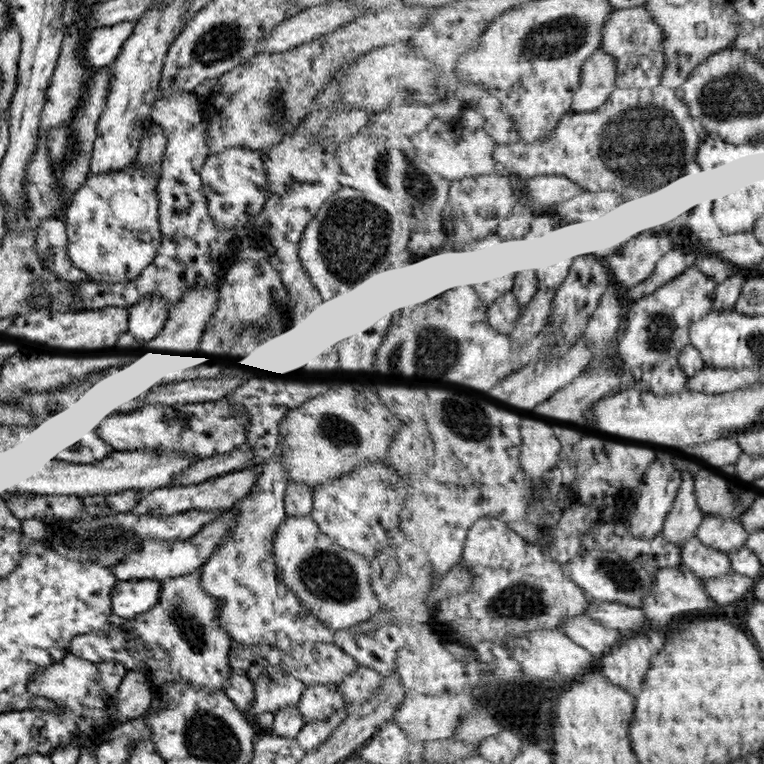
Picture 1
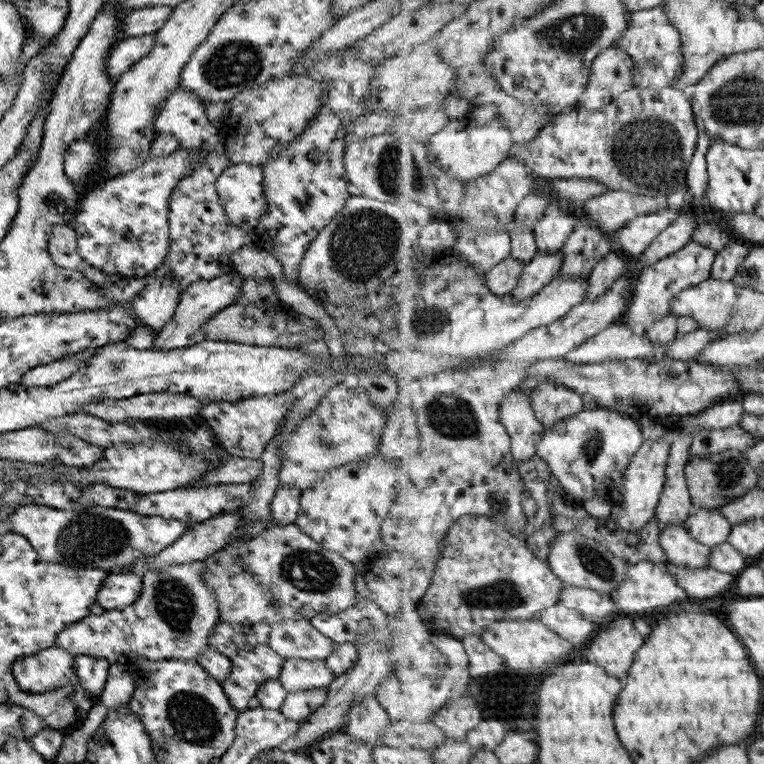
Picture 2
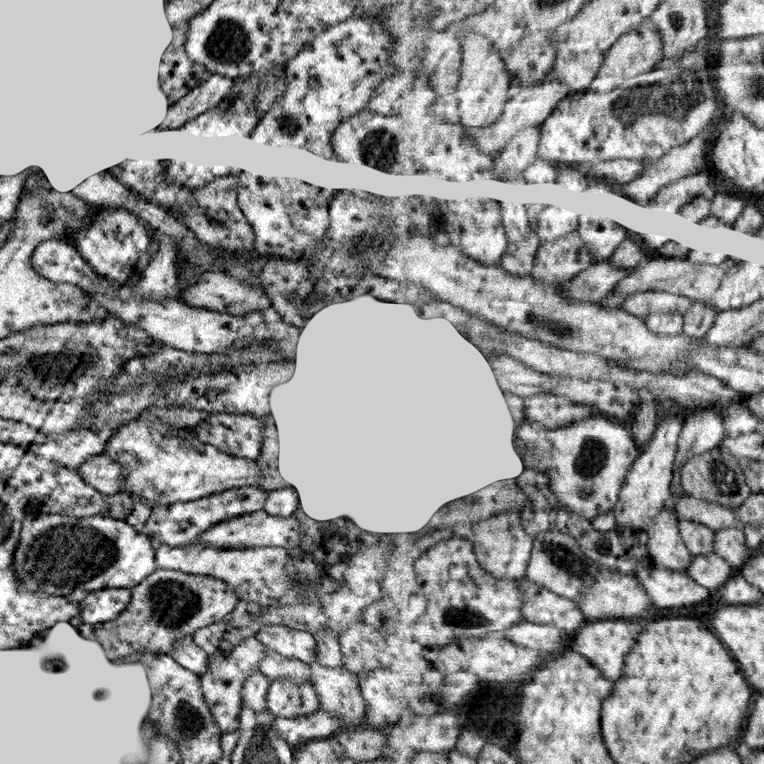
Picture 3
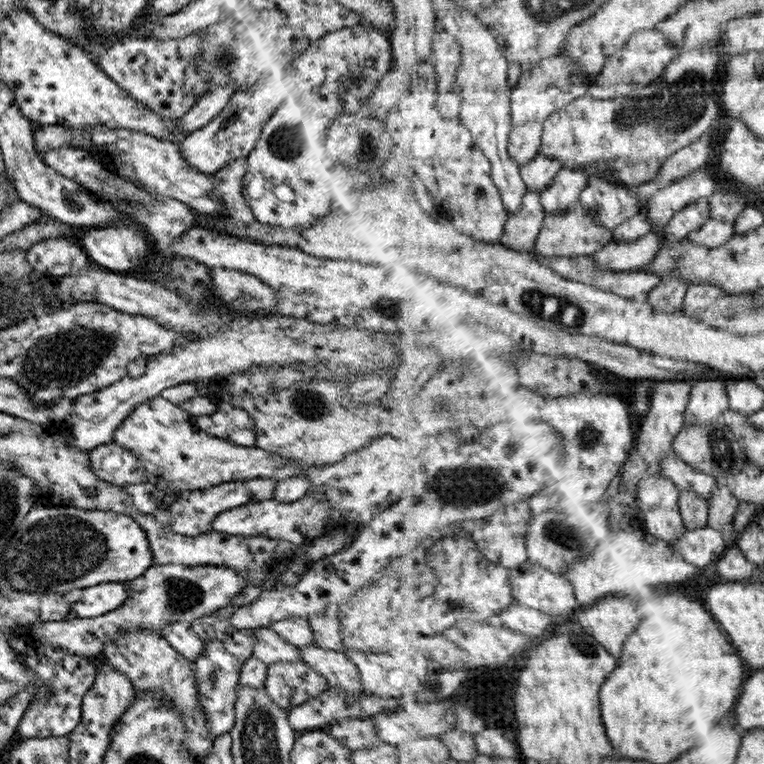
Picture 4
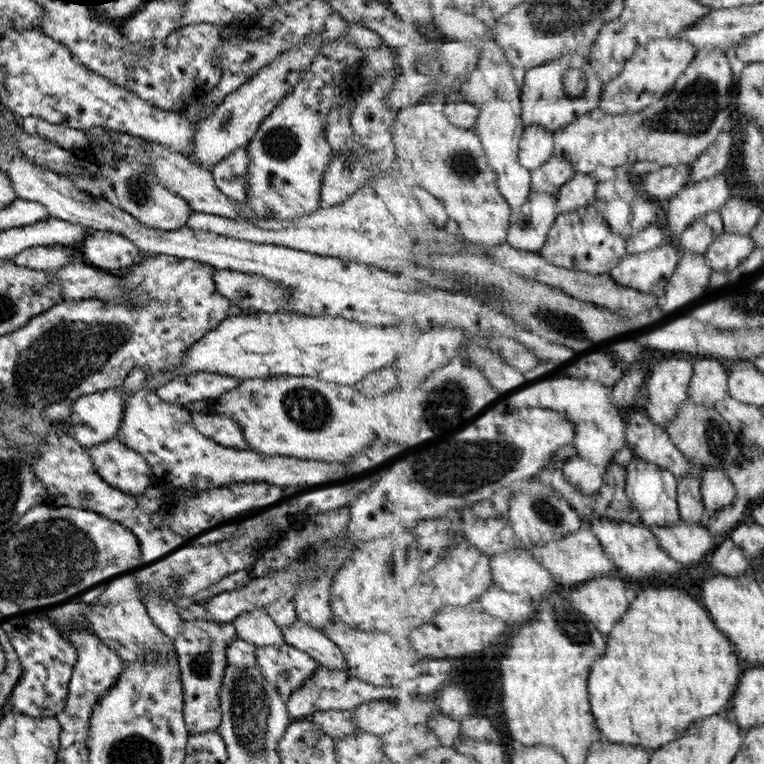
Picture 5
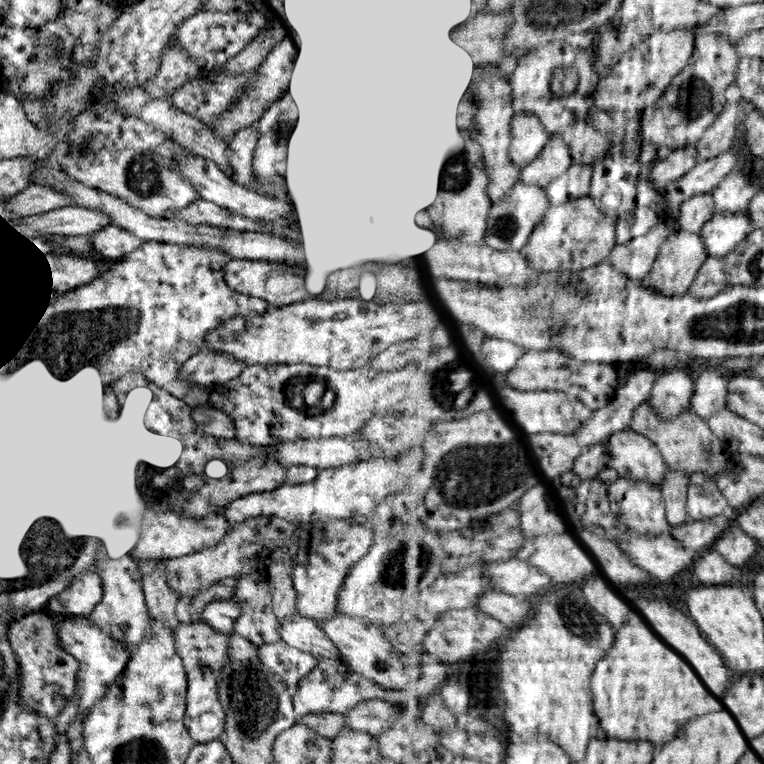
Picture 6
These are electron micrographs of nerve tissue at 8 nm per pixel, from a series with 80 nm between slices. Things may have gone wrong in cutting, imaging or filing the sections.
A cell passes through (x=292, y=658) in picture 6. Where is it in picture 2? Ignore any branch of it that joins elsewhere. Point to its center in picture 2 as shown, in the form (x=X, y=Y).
(x=298, y=705)

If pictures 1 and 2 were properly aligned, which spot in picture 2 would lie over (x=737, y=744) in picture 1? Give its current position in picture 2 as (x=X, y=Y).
(x=727, y=737)

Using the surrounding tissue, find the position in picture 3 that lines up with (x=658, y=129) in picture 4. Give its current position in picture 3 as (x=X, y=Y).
(x=663, y=117)

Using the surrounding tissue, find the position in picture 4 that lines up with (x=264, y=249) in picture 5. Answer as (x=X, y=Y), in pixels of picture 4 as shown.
(x=265, y=250)

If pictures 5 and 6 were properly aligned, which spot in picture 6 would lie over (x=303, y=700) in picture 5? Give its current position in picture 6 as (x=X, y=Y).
(x=309, y=702)

